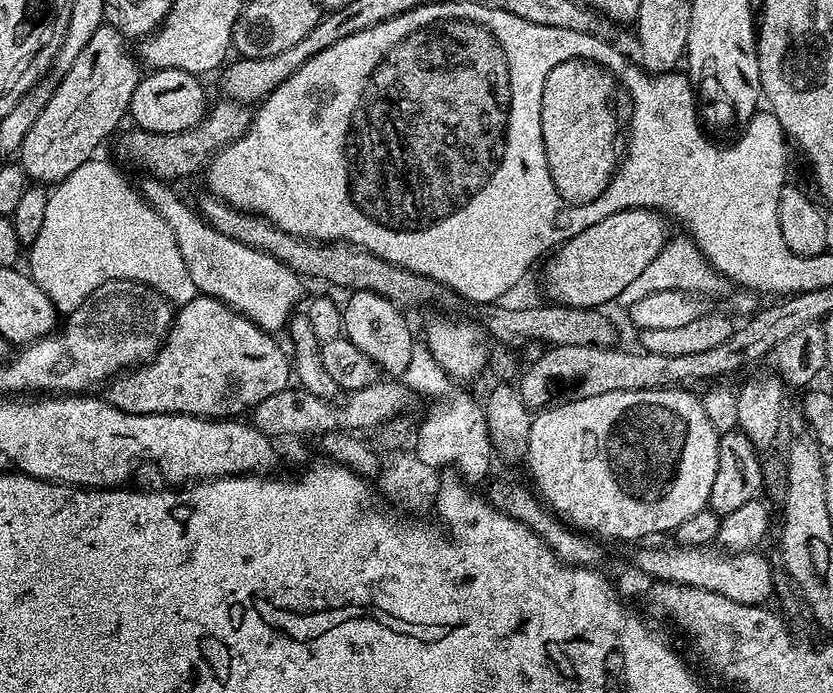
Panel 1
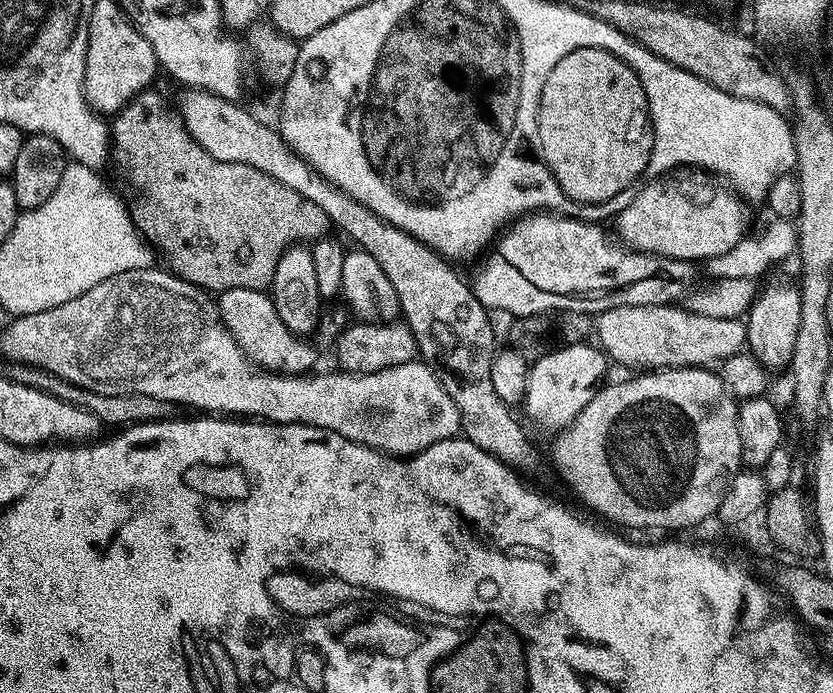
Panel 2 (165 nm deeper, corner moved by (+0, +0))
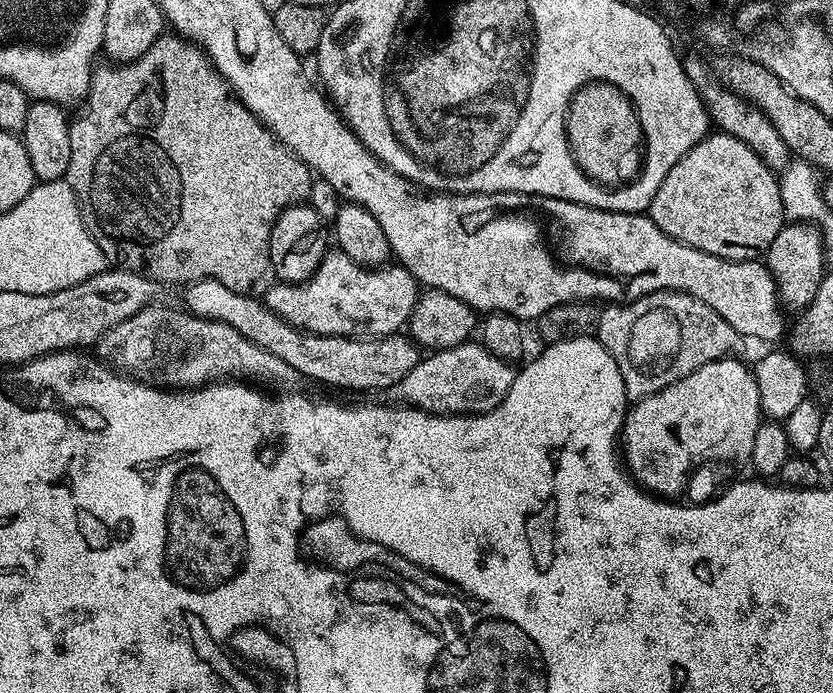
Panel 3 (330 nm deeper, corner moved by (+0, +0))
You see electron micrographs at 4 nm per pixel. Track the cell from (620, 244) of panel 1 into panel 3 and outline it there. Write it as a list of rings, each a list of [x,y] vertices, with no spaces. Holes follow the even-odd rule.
[[[716,130],[697,142],[688,152],[681,152],[678,162],[662,178],[647,215],[670,238],[706,254],[721,256],[723,260],[757,259],[756,252],[763,253],[774,242],[786,224],[782,210],[782,194],[777,173],[769,170],[766,162],[754,154],[752,147],[727,130]]]

